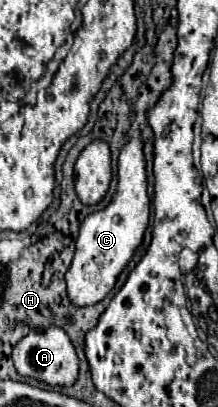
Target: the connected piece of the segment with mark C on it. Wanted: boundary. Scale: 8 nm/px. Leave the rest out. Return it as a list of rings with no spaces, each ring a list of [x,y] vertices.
[[[131,131],[127,145],[121,149],[117,177],[121,179],[111,203],[103,211],[95,211],[83,219],[79,237],[75,241],[73,261],[65,273],[67,297],[75,307],[95,305],[113,289],[119,273],[133,257],[147,229],[149,195],[147,195],[147,173],[145,173],[145,159],[141,151],[139,131]]]

